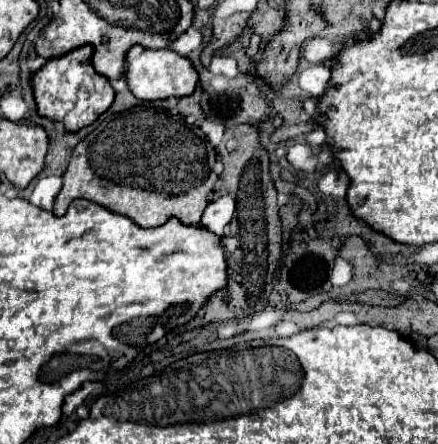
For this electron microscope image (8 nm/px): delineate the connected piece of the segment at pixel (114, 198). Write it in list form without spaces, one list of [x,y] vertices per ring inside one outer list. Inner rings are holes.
[[[138,105],[116,115],[106,115],[96,129],[76,145],[52,211],[64,215],[70,201],[88,199],[112,213],[132,219],[140,227],[160,227],[170,217],[186,225],[198,225],[208,205],[208,195],[218,181],[216,165],[216,151],[194,127],[188,127],[180,117],[174,119],[166,109]],[[140,157],[148,161],[146,169],[134,163]]]

